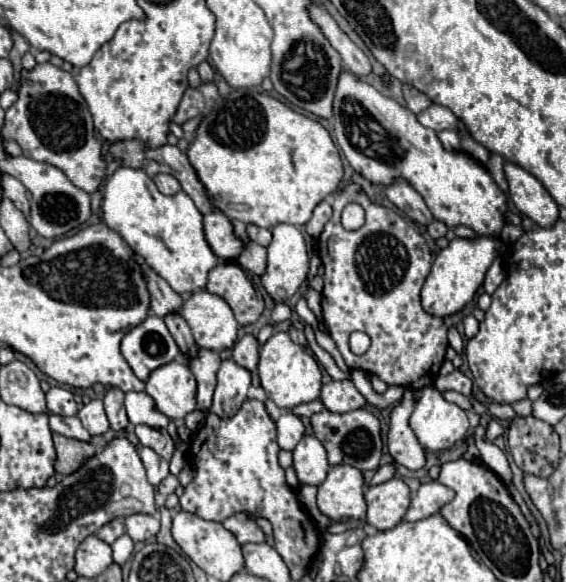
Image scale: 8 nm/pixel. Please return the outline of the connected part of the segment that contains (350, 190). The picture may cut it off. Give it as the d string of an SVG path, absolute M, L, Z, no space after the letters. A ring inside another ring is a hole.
M349 184L339 194L335 194L333 218L327 222L325 230L319 236L319 256L325 266L325 274L323 274L325 286L321 292L323 320L325 320L325 326L329 326L329 334L335 340L345 364L351 370L359 366L359 370L377 374L389 386L395 384L411 390L421 390L425 386L431 386L439 376L439 368L443 364L449 344L447 344L447 328L443 320L427 314L419 300L421 286L433 262L433 256L425 238L419 232L415 232L413 226L409 226L397 212L379 204L373 204L365 194L359 192L357 184ZM349 202L355 202L365 210L365 224L355 232L347 232L341 226L341 210ZM355 330L361 330L371 338L371 348L361 356L355 356L349 350L349 334Z

